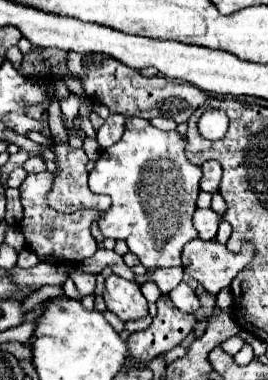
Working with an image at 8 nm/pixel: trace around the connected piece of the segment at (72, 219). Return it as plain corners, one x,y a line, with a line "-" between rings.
50,171
30,173
24,179
24,183
20,185
22,207
24,207
24,219
22,219
20,231
26,237
28,249
32,249
40,257
40,261
44,261
44,257
50,255
52,261
56,261
56,263
62,263
62,261
80,263
82,259
92,257
98,249
96,239
90,235
90,225
92,225
92,221
96,221
100,217
100,211
80,210
70,213
70,215
64,215
64,213
50,209
50,205
46,205
46,195
50,191
52,177
54,175

